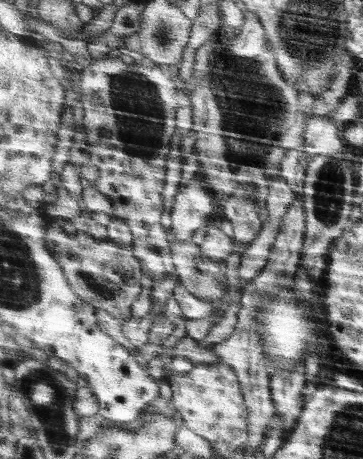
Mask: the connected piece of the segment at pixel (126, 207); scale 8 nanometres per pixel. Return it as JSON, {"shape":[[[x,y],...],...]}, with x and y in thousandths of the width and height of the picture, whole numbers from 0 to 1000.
{"shape":[[[300,118],[278,131],[253,129],[245,146],[218,153],[223,172],[209,190],[223,190],[229,224],[240,237],[240,307],[251,312],[262,359],[278,364],[278,394],[267,394],[267,412],[317,438],[317,468],[350,477],[355,490],[366,490],[366,508],[377,516],[377,534],[366,534],[366,547],[388,564],[402,595],[424,612],[444,612],[460,599],[488,595],[471,525],[444,477],[455,464],[449,416],[460,403],[471,303],[488,285],[488,233],[501,229],[490,185],[468,159],[444,155],[438,146],[399,146],[380,129],[366,139],[350,137],[333,122],[311,124]]]}

